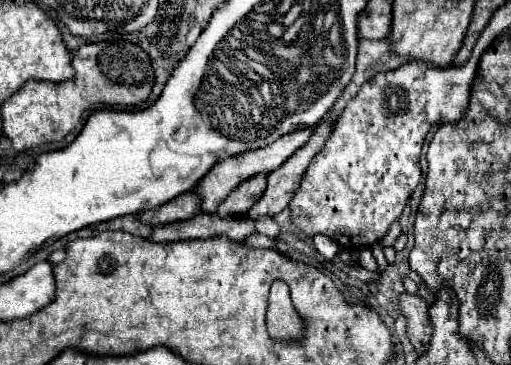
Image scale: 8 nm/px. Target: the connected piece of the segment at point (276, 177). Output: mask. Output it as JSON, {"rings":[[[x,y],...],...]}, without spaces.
{"rings":[[[322,119],[322,123],[318,123],[318,127],[314,129],[314,135],[310,137],[310,141],[302,149],[298,149],[290,159],[286,159],[282,167],[268,173],[266,193],[256,201],[256,205],[248,213],[250,219],[258,219],[262,215],[278,215],[280,211],[288,207],[292,195],[300,187],[306,167],[310,165],[312,157],[318,155],[318,151],[324,147],[326,139],[332,133],[334,123],[336,123],[334,119]]]}

